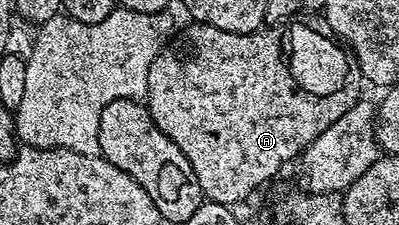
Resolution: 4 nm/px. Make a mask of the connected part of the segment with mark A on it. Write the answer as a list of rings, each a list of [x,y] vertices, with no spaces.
[[[296,18],[282,26],[267,26],[249,34],[233,34],[229,30],[217,30],[217,26],[191,22],[184,32],[183,29],[176,31],[173,39],[161,50],[161,54],[157,54],[153,66],[149,66],[149,86],[145,97],[149,114],[161,134],[170,138],[177,150],[181,150],[185,158],[189,158],[189,166],[193,166],[206,199],[218,204],[239,206],[246,196],[253,195],[266,180],[273,179],[282,170],[283,164],[302,154],[317,137],[329,130],[329,126],[333,126],[333,122],[337,122],[337,118],[341,118],[341,114],[345,114],[345,110],[349,110],[361,98],[362,92],[359,91],[365,88],[365,81],[358,62],[349,55],[348,49],[334,35],[326,31],[318,32],[301,21],[302,19]]]

